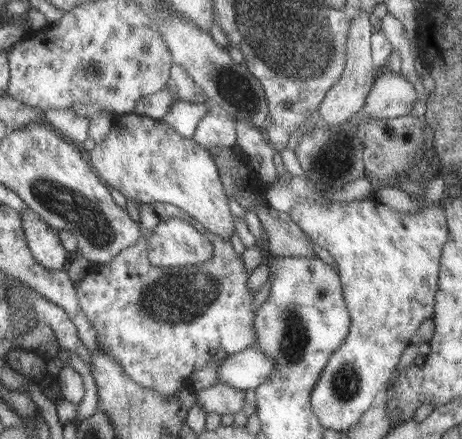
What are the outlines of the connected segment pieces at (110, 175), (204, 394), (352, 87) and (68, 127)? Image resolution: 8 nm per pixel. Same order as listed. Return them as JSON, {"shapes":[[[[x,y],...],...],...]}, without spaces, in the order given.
{"shapes":[[[[126,113],[115,115],[114,125],[100,143],[87,154],[90,166],[100,179],[106,181],[110,188],[118,189],[126,199],[139,203],[164,203],[177,206],[198,221],[198,225],[230,240],[236,226],[228,207],[226,195],[218,165],[214,162],[207,147],[198,144],[193,138],[183,137],[164,121],[157,121],[146,115]]],[[[218,382],[206,390],[195,391],[195,396],[197,404],[206,414],[234,415],[243,411],[245,392],[228,384]]],[[[358,13],[352,23],[350,23],[350,31],[347,36],[347,58],[345,69],[334,86],[327,92],[324,100],[320,103],[318,114],[324,126],[340,126],[344,122],[348,122],[356,112],[362,110],[362,106],[366,104],[366,96],[370,94],[375,78],[381,71],[376,70],[372,63],[371,52],[371,36],[372,20],[368,13]]],[[[73,108],[46,109],[44,116],[45,120],[52,124],[62,138],[76,145],[82,145],[82,142],[88,138],[90,119],[88,119],[88,113],[86,117],[80,117],[75,112]]]]}

